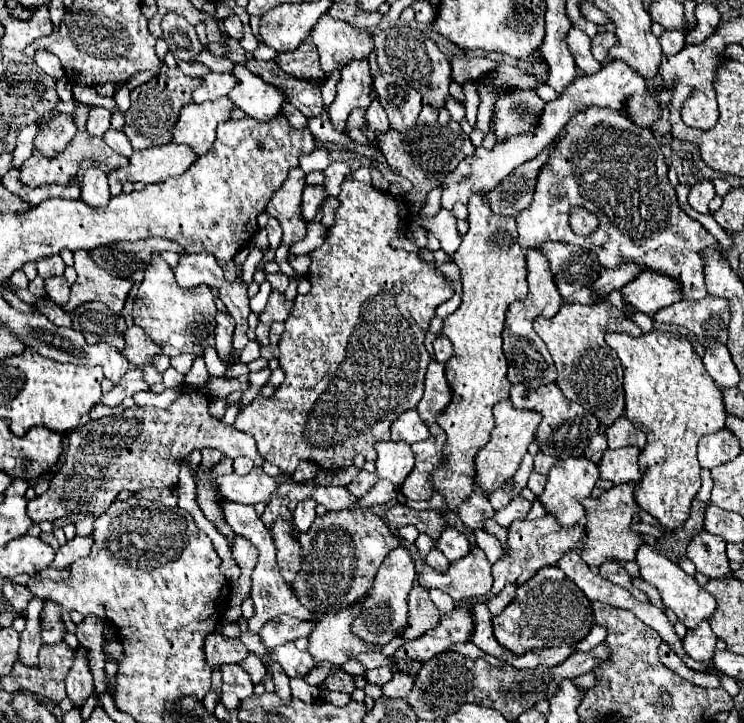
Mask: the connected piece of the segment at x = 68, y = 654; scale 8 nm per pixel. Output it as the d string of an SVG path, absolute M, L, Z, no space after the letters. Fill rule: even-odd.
M57 641L53 645L43 643L41 649L39 649L39 665L37 667L29 667L29 665L23 665L17 659L15 665L13 665L13 671L7 677L1 679L1 685L9 693L21 691L21 693L31 693L31 695L45 697L45 699L51 699L55 703L61 703L67 697L65 675L69 673L69 667L73 665L73 655L75 655L75 649L69 647L65 641Z

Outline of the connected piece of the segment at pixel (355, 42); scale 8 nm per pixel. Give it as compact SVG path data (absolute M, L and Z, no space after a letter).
M325 13L313 33L309 35L317 45L321 69L331 75L335 69L343 67L351 59L367 59L373 51L373 39L367 31L349 27L349 23L335 21Z

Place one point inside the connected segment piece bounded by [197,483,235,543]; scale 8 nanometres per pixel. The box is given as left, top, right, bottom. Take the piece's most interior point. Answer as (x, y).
(205, 498)

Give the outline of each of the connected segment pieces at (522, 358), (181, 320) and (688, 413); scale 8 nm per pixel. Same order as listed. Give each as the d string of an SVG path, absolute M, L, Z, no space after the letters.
M529 247L527 249L527 281L529 281L529 295L521 301L513 301L509 305L507 311L507 319L505 319L505 329L503 329L503 351L509 363L509 371L507 377L509 381L515 383L523 383L527 387L537 387L537 385L545 385L545 383L553 383L557 377L557 369L555 363L543 343L543 339L533 331L533 319L537 315L557 315L563 297L557 291L553 273L549 271L549 259L545 259L545 255L541 255L541 249L537 247Z
M153 255L149 269L141 281L139 293L133 303L135 325L145 329L145 333L163 349L167 357L181 353L191 353L201 357L207 347L213 347L213 315L217 313L215 297L209 285L199 285L193 289L181 289L175 283L173 271L159 257Z
M651 329L649 333L643 333L639 337L631 337L623 333L609 333L605 335L605 341L609 343L611 349L617 351L621 365L625 369L625 377L623 377L625 415L637 429L647 433L647 445L639 457L641 469L645 469L645 473L635 491L635 499L639 507L649 511L653 517L657 517L663 527L677 529L689 517L691 499L701 487L701 477L699 477L701 465L697 461L697 441L701 435L713 433L725 427L727 415L723 407L721 389L717 387L717 383L713 383L713 379L709 379L703 367L703 361L693 349L687 335Z

